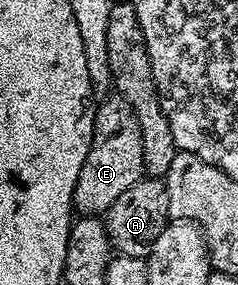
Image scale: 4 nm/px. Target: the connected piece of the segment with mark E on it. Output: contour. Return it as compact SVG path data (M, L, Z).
M121 95L107 96L106 102L99 104L94 110L94 138L88 151L88 159L84 159L84 167L80 167L80 179L76 179L74 188L74 208L82 215L102 215L106 210L144 176L144 143L140 137L140 123L136 119L136 111Z

